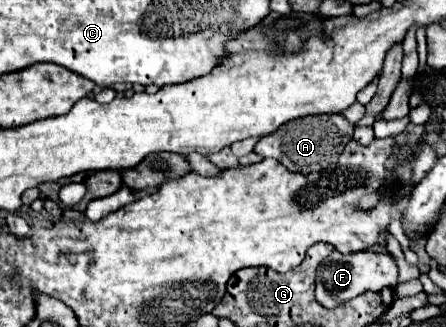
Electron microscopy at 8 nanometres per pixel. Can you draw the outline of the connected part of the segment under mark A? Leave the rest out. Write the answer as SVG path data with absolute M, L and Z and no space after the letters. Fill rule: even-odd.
M310 115L304 119L288 121L276 133L262 137L256 143L254 151L260 157L278 159L290 171L310 173L310 171L320 171L320 167L324 167L324 165L336 163L340 153L344 151L346 143L350 141L352 133L354 133L354 125L348 123L342 115Z

